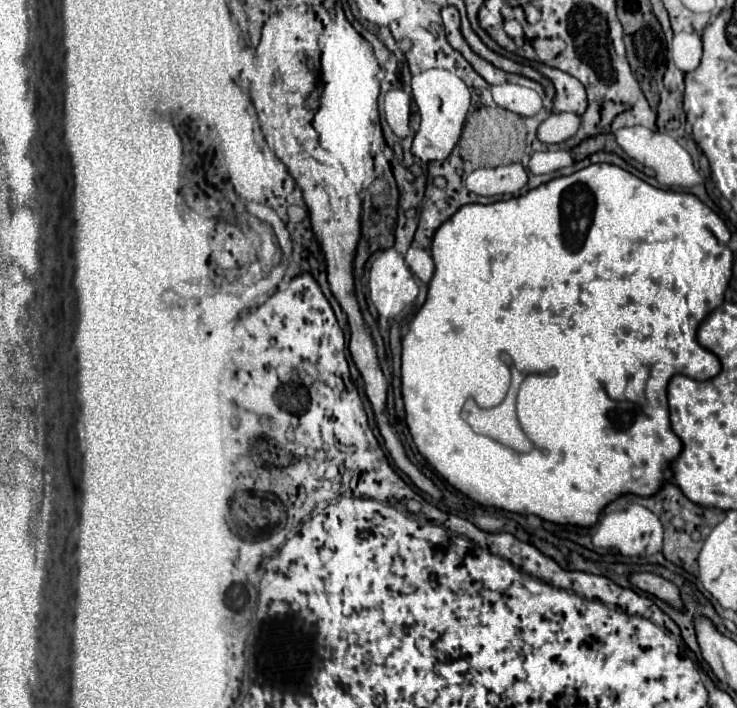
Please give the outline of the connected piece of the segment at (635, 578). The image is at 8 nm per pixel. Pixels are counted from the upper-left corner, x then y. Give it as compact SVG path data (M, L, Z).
M634 573L630 575L630 581L634 587L646 591L646 593L652 593L656 595L658 599L666 601L670 607L678 609L678 611L684 611L684 603L682 603L682 597L680 597L680 591L674 583L662 579L660 575L654 575L654 573Z

